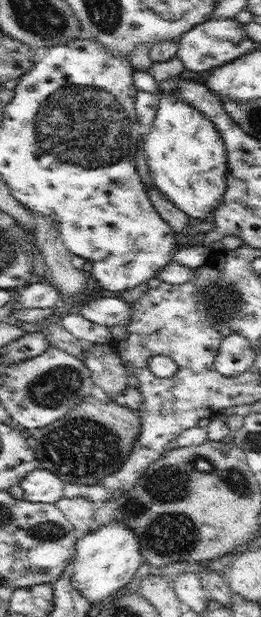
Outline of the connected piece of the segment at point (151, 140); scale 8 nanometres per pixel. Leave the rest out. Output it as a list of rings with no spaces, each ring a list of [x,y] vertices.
[[[163,90],[161,93],[160,112],[151,127],[151,132],[144,137],[145,154],[148,165],[151,168],[151,176],[158,184],[158,188],[182,208],[186,214],[202,221],[212,220],[216,210],[226,198],[229,186],[229,146],[226,144],[221,130],[218,126],[198,108],[190,106],[186,100],[180,100],[178,94]]]

